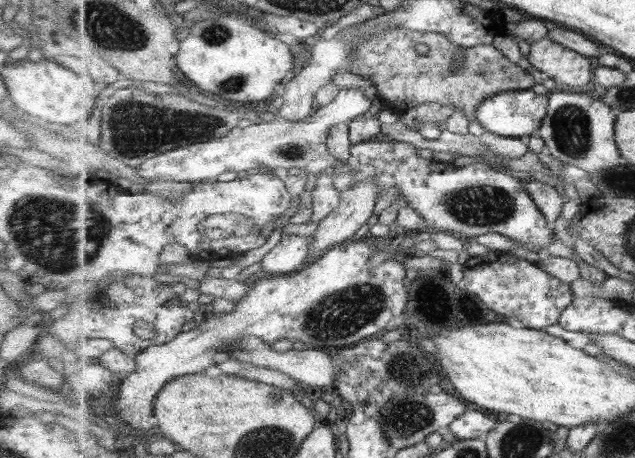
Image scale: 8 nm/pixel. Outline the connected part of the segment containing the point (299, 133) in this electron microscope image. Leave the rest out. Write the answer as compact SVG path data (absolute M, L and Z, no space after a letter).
M343 89L336 95L336 98L329 102L326 106L316 107L314 114L303 121L289 121L288 119L275 117L270 122L259 122L258 124L252 124L244 128L235 127L233 131L229 132L229 135L212 139L209 143L192 143L187 147L180 147L179 149L173 149L173 151L167 151L167 153L161 153L157 157L147 158L138 170L139 175L142 178L165 180L165 181L178 181L178 182L217 182L217 177L223 175L223 173L257 173L260 171L260 167L268 167L268 169L278 169L280 167L285 170L295 167L297 169L303 169L315 175L320 175L322 171L332 170L335 166L342 166L347 161L340 161L337 159L328 148L327 140L330 131L336 125L341 123L351 123L355 117L367 113L367 109L371 107L371 97L365 96L365 90L355 89Z

